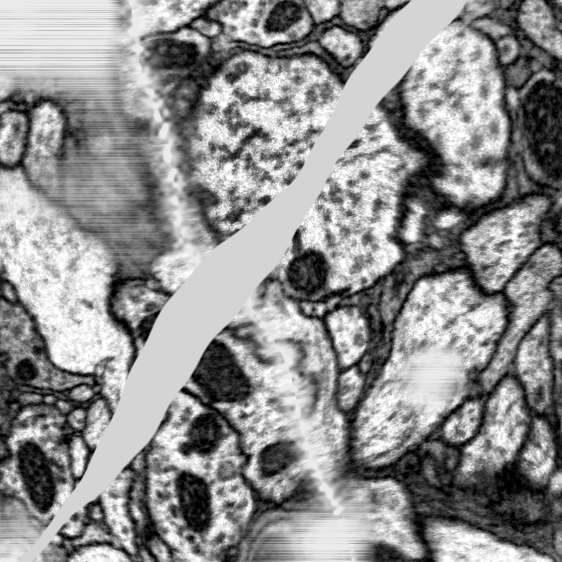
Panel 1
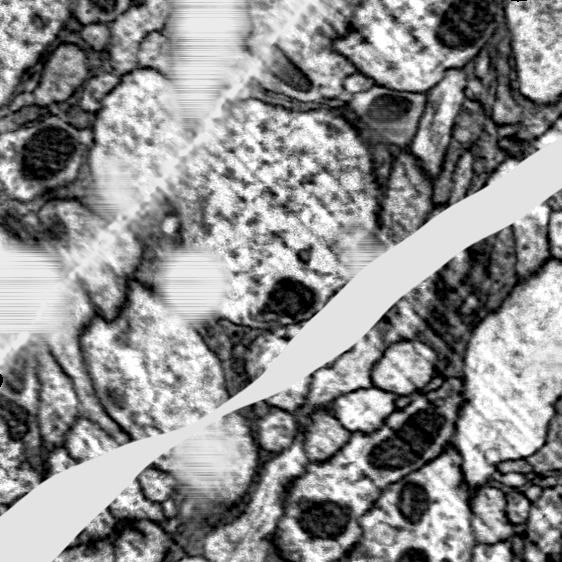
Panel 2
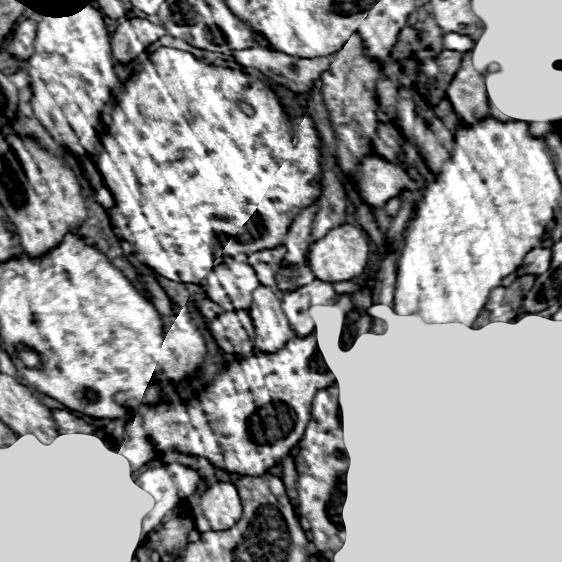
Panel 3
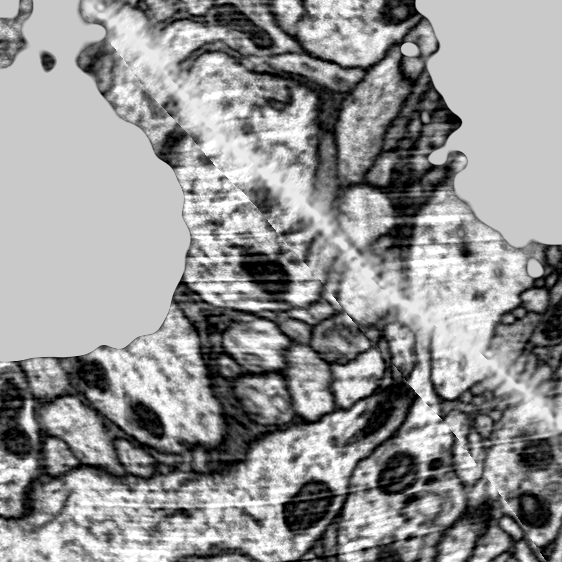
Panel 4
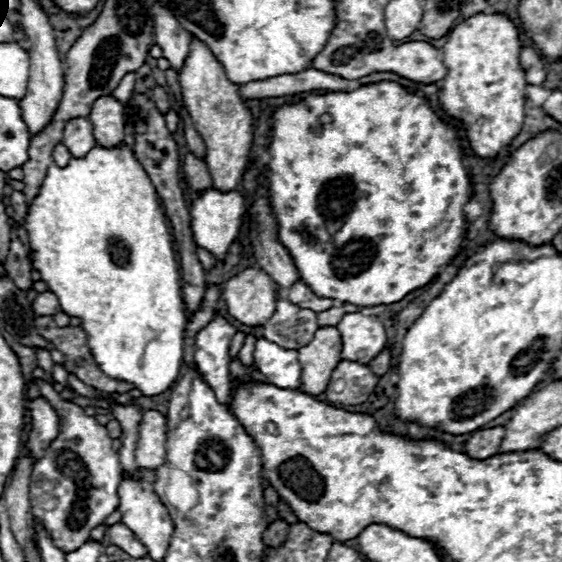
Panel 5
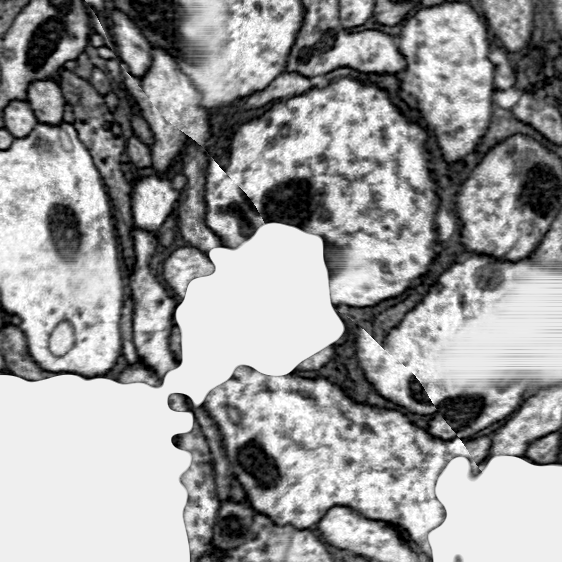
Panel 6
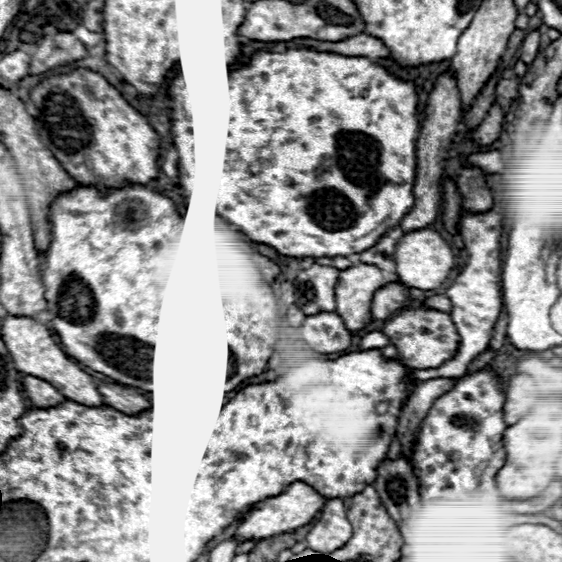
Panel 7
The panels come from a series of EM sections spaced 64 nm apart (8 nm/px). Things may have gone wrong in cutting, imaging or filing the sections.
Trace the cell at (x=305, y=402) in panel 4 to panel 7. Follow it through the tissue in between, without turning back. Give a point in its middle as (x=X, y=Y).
(x=358, y=283)

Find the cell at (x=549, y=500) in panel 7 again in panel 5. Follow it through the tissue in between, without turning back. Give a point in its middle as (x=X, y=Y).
(x=119, y=535)

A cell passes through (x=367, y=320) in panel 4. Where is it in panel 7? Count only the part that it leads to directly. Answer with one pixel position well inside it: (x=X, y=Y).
(x=424, y=259)

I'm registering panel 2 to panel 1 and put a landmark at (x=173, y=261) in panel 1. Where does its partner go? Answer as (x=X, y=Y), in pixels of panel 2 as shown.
(x=425, y=359)

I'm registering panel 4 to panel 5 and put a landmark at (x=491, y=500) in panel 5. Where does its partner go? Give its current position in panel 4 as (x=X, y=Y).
(x=125, y=517)

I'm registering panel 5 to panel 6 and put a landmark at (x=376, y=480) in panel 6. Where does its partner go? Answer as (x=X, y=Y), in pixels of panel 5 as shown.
(x=413, y=498)

